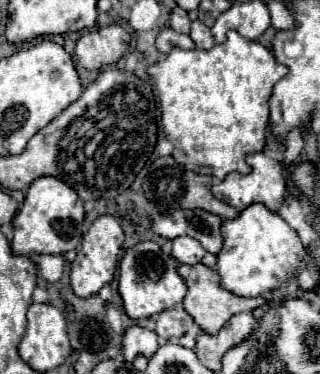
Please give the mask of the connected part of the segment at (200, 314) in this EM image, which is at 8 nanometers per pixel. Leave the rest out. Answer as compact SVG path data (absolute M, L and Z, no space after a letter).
M203 263L197 265L179 265L177 273L183 277L185 285L187 285L187 295L183 299L183 307L185 311L193 317L193 321L207 333L215 335L215 331L219 331L219 327L223 327L223 323L227 323L227 319L231 319L231 315L235 313L243 313L243 311L253 311L255 307L261 307L265 303L263 297L255 297L255 299L247 299L247 297L239 297L231 291L225 291L223 287L219 287L219 273L211 267L205 267Z

